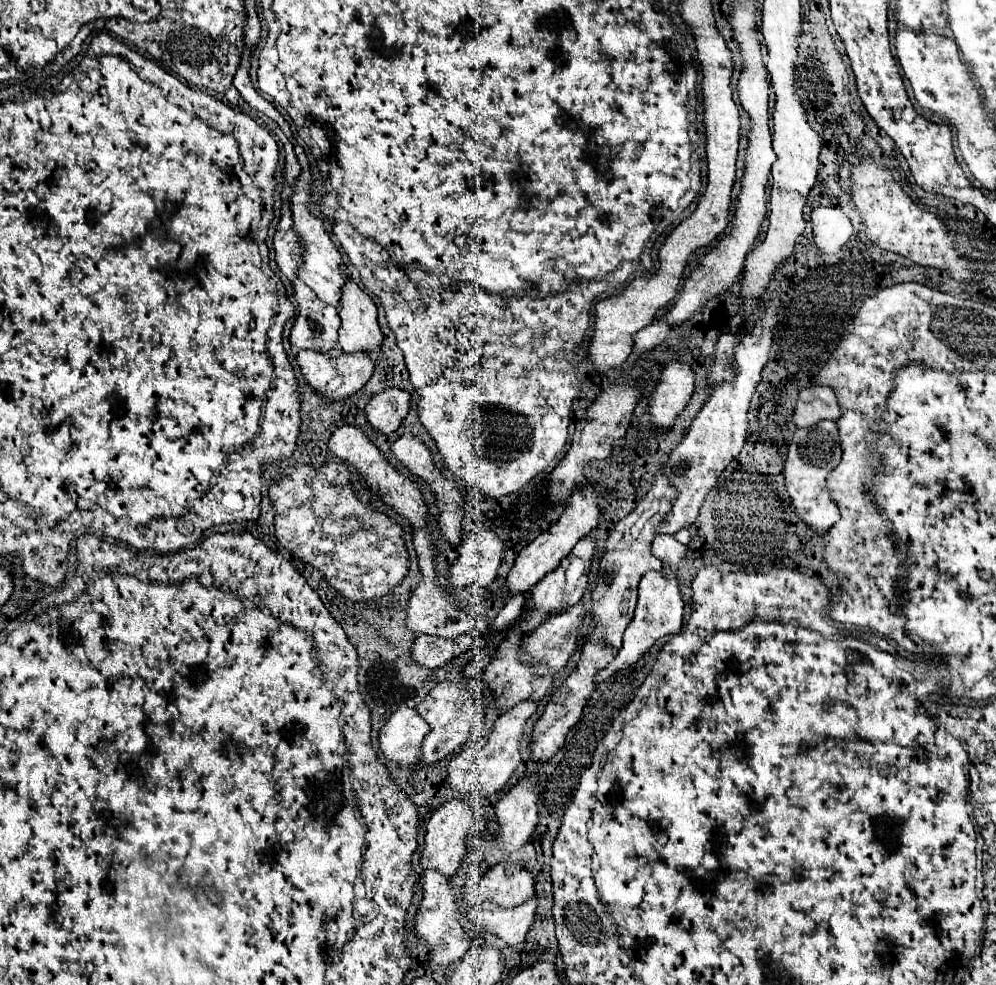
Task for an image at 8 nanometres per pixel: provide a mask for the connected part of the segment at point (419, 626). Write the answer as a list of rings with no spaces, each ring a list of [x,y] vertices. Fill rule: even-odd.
[[[413,527],[413,547],[415,547],[417,561],[419,561],[419,571],[421,571],[423,577],[417,583],[415,591],[411,593],[411,597],[405,605],[405,625],[407,625],[407,629],[413,631],[415,635],[437,635],[437,637],[443,637],[443,639],[459,637],[459,635],[469,633],[469,631],[485,631],[483,621],[475,621],[471,615],[461,611],[457,601],[453,601],[451,595],[445,593],[437,585],[437,573],[435,573],[435,565],[433,565],[433,549],[429,549],[431,541],[429,541],[427,529],[415,529]]]

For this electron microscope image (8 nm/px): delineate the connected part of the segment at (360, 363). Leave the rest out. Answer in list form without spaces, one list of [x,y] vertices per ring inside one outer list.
[[[333,349],[327,355],[319,355],[315,351],[301,351],[297,355],[297,363],[301,367],[303,379],[327,401],[339,401],[353,393],[357,393],[371,377],[373,373],[373,361],[369,353],[355,353],[355,355],[343,355],[343,351]]]

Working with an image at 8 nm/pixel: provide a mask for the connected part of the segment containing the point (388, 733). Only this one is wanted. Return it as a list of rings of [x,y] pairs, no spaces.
[[[411,707],[397,709],[379,731],[379,749],[399,767],[417,763],[421,739],[429,733],[429,725]]]

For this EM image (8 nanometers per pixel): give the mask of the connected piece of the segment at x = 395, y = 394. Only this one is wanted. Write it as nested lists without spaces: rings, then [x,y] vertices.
[[[385,389],[379,395],[371,397],[365,407],[365,419],[369,427],[377,433],[393,433],[405,419],[409,409],[409,393],[401,389]]]

